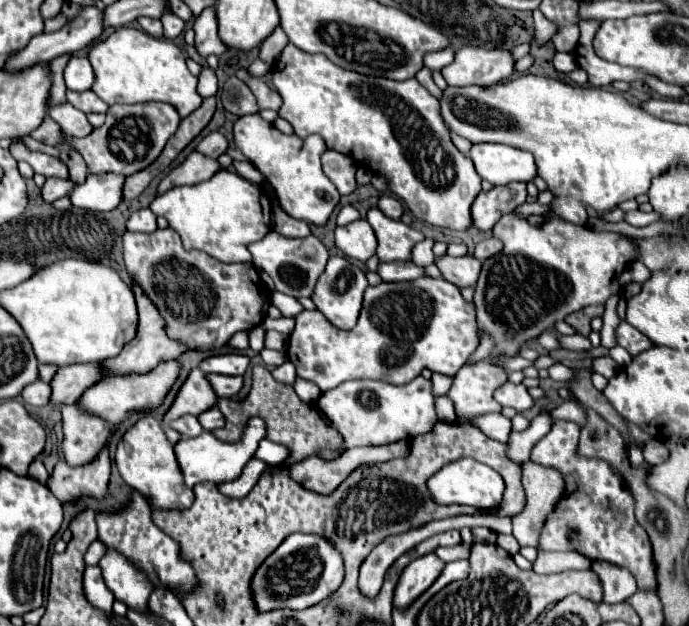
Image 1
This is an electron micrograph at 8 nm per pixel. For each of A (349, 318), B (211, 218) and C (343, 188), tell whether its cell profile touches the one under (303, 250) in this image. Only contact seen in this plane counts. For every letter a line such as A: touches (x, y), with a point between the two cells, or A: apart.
A: touches (319, 276)
B: touches (251, 252)
C: apart

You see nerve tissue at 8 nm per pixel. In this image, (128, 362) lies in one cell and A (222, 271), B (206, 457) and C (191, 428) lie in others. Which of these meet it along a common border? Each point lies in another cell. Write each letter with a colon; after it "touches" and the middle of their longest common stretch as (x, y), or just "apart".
A: touches (161, 317)
B: apart
C: apart

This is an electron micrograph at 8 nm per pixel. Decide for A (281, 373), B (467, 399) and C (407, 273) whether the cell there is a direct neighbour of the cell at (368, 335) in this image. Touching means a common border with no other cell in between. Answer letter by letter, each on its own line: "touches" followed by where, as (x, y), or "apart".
A: touches (294, 367)
B: touches (459, 369)
C: touches (404, 281)

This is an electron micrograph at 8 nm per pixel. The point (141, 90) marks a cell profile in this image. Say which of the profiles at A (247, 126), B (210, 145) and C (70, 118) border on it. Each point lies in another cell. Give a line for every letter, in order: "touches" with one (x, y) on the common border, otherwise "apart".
A: apart
B: apart
C: apart

